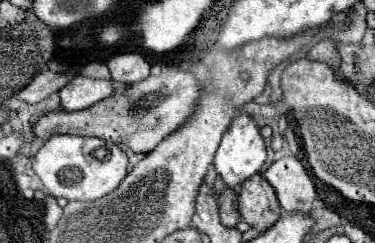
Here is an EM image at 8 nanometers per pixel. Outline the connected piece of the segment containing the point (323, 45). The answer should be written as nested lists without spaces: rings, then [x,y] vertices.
[[[321,40],[321,42],[317,42],[317,44],[307,52],[307,58],[309,58],[309,60],[325,62],[325,64],[329,64],[335,72],[339,70],[339,64],[341,64],[339,52],[337,52],[333,40]]]

